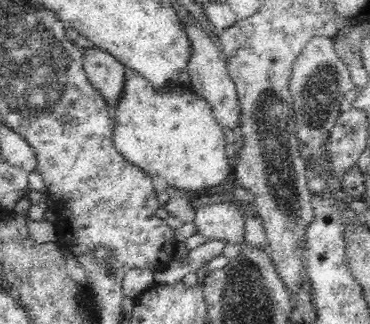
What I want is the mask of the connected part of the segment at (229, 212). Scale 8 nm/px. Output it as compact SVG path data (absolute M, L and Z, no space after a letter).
M230 201L207 204L196 208L194 223L197 233L207 241L220 240L226 244L245 246L244 216Z

